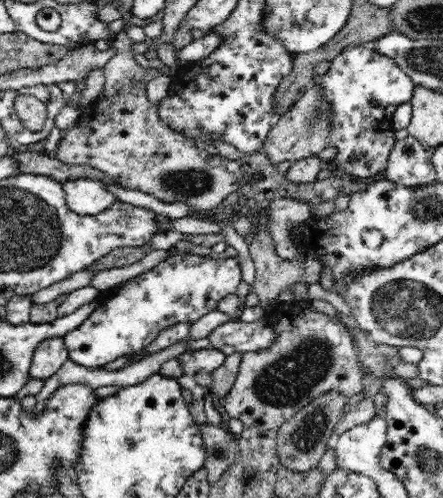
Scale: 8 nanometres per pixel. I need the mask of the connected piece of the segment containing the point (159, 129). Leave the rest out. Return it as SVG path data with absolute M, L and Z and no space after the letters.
M124 30L120 31L116 37L112 38L111 47L116 50L116 55L108 62L104 67L104 76L105 76L105 85L103 90L103 98L98 99L96 104L82 112L82 116L79 122L72 128L66 132L61 133L61 140L59 142L58 148L56 150L55 157L58 160L68 163L68 164L75 164L75 165L88 165L92 168L98 169L106 175L110 175L118 186L126 189L132 189L137 191L142 191L144 193L152 194L152 196L158 198L158 200L162 200L164 202L174 202L174 201L182 201L182 204L188 203L190 205L190 211L185 213L186 216L193 216L194 213L221 213L222 207L222 200L224 200L229 194L232 192L238 192L242 186L241 178L235 174L231 173L222 166L222 159L217 155L212 155L208 153L206 150L197 147L193 142L192 139L181 135L180 133L175 133L171 131L162 121L160 121L160 117L158 117L157 113L157 106L154 105L148 99L146 95L146 84L152 80L152 78L156 78L159 76L158 70L150 68L150 70L144 70L142 66L138 65L138 62L135 60L134 53L134 41L132 41L126 34Z

